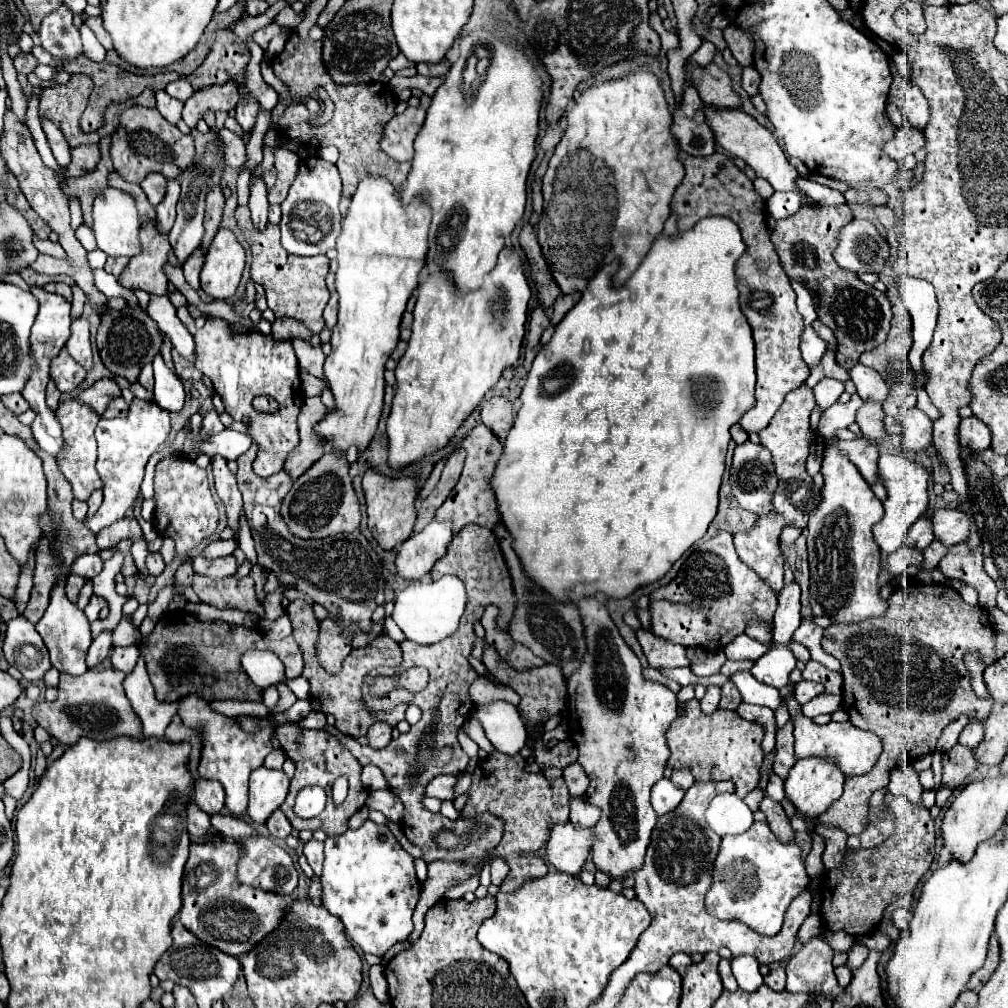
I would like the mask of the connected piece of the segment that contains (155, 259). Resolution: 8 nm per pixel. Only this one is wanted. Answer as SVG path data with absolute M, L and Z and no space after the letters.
M149 220L141 226L143 250L131 258L129 266L119 276L119 284L125 288L141 288L149 294L167 294L165 264L171 252L167 234L159 234L157 220Z

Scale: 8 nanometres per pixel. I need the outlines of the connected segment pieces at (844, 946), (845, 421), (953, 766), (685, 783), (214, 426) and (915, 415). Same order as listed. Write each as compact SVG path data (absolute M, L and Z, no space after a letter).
M826 930L824 935L830 946L834 950L837 950L837 952L847 952L851 948L851 944L853 944L853 938L849 934L845 934L845 932L831 932L830 930Z
M855 394L851 396L851 402L847 404L835 404L829 410L825 410L821 414L821 422L819 422L819 432L823 436L831 436L835 430L839 428L847 428L849 424L855 422L857 418L857 410L863 406L863 400Z
M955 744L953 750L942 753L942 766L942 784L954 790L969 778L969 774L973 774L979 762L975 762L973 750Z
M679 768L679 770L675 770L673 776L671 776L671 780L673 780L675 784L679 784L681 788L685 788L685 790L695 782L695 778L693 778L693 774L691 774L691 768Z
M213 410L213 412L209 412L209 414L205 416L205 420L203 420L199 439L207 439L209 436L223 431L223 428L225 428L225 426L219 422L219 414Z
M917 406L909 408L903 416L903 450L923 450L931 444L933 422Z

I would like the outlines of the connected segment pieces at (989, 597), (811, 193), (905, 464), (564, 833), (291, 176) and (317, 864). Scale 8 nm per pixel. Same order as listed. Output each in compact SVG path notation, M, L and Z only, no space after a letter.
M967 544L951 546L939 562L939 570L945 574L947 580L961 580L967 586L975 588L981 608L987 610L996 605L997 588L983 570L981 548L969 548Z
M799 178L797 187L803 190L815 203L823 206L838 206L846 203L843 194L837 190L827 188L816 182Z
M883 454L879 458L879 474L883 478L883 486L887 490L887 500L883 502L885 508L885 516L881 522L877 522L873 526L873 536L875 542L879 544L883 554L893 554L895 550L899 550L905 544L905 536L909 526L923 514L927 512L927 504L929 504L929 470L917 462L917 460L907 460L901 454Z
M569 822L551 828L545 860L563 874L577 876L593 844L593 828L575 830Z
M275 148L275 168L277 168L277 182L269 190L269 202L283 202L299 170L299 156L285 148Z
M309 840L305 846L303 846L303 854L307 858L307 862L313 866L313 872L315 876L321 876L323 872L323 842L317 842L317 840Z

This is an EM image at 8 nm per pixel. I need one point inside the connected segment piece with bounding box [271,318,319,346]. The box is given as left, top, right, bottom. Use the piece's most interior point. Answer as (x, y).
(285, 329)

